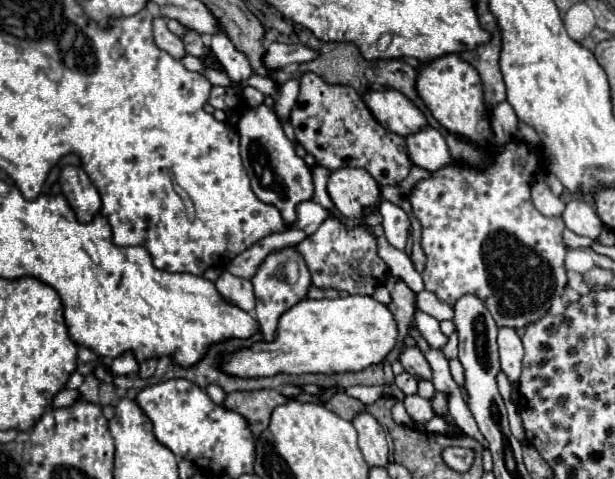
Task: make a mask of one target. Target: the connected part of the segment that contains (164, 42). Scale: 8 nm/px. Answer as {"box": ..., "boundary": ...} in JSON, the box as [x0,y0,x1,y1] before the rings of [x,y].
{"box":[154,17,186,59],"boundary":[[[162,17],[154,19],[154,41],[156,41],[156,45],[158,45],[160,49],[164,49],[166,53],[170,53],[174,59],[182,59],[182,57],[186,55],[182,39],[168,31],[166,21],[164,21]]]}

